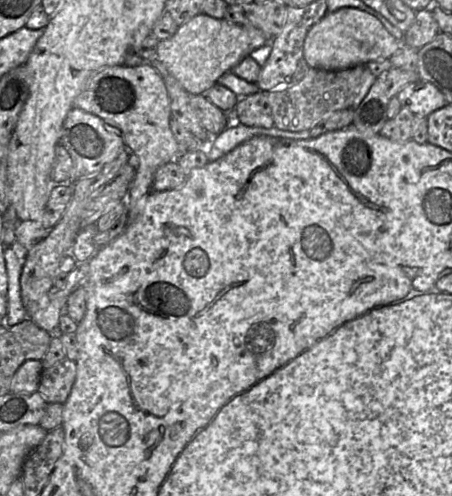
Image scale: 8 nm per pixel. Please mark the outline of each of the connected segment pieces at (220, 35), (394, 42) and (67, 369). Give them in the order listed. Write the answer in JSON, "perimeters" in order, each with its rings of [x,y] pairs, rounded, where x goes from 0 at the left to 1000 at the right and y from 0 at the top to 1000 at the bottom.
{"perimeters":[[[[445,24],[396,52],[378,77],[354,83],[345,115],[414,185],[445,190],[562,101],[591,89],[591,77],[569,56],[520,48],[498,36],[478,38]]],[[[752,16],[723,26],[684,60],[673,85],[673,117],[688,137],[750,143],[861,121],[878,103],[881,89],[883,83],[830,32],[788,16]]],[[[142,722],[111,740],[95,740],[82,788],[104,815],[142,815],[168,760],[168,728]]]]}

